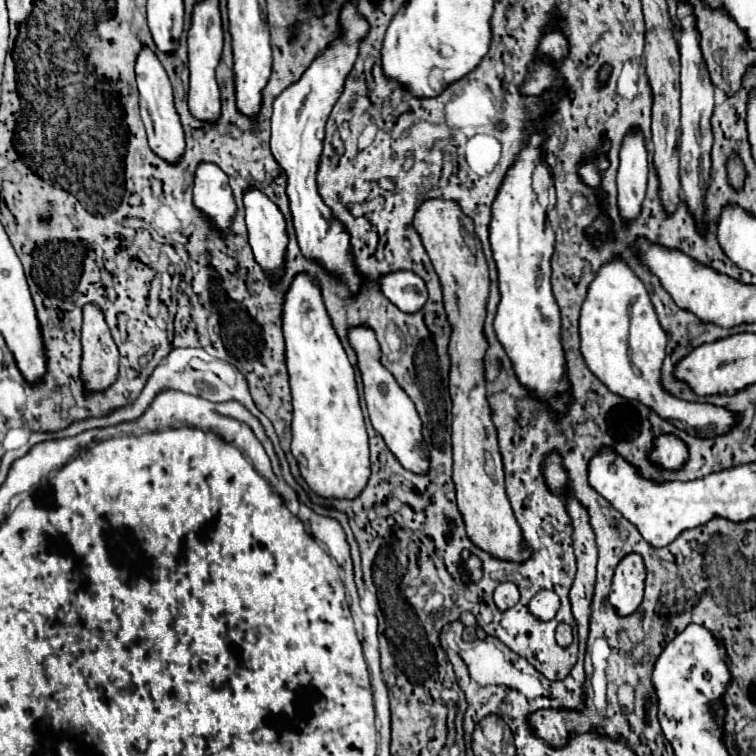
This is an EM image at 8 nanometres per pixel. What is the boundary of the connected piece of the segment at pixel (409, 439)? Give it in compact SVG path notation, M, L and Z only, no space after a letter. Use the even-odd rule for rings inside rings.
M363 325L351 327L347 331L347 337L349 337L349 343L351 343L355 355L357 355L357 365L359 365L361 377L363 377L363 395L365 395L369 419L371 419L375 431L385 439L391 453L399 459L399 463L405 469L409 469L413 473L427 473L427 469L429 469L427 457L423 457L415 447L415 443L419 443L423 439L421 437L421 419L417 415L413 401L399 387L395 377L383 367L381 347L379 347L379 341L377 341L373 329L363 327Z

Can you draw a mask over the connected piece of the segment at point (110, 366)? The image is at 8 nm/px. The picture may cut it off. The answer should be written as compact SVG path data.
M95 305L83 307L83 361L81 381L85 393L111 387L117 381L119 351L109 333L103 313Z

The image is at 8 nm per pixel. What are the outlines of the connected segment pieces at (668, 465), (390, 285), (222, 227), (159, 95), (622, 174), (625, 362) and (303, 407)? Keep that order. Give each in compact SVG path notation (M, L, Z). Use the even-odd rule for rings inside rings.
M665 433L655 437L651 453L649 453L649 461L657 467L669 469L669 471L679 471L683 469L683 465L687 463L687 445L673 433Z
M411 271L387 273L379 279L381 293L405 313L419 311L427 301L427 289L421 277Z
M201 163L197 167L193 203L205 217L209 217L219 235L225 237L237 207L229 187L229 179L217 165Z
M143 47L143 51L139 53L135 71L137 71L139 93L141 93L141 119L143 119L145 129L147 129L149 147L157 157L175 165L175 163L179 163L179 157L183 157L185 137L183 137L183 127L181 127L179 115L173 107L173 91L171 91L169 77L165 73L163 65L159 63L159 59L155 57L155 53L147 47Z
M631 129L623 137L619 159L621 159L617 173L619 211L625 221L631 221L641 213L641 203L645 197L647 173L649 173L645 139L639 129Z
M613 259L599 269L581 309L579 333L581 353L587 361L587 367L603 385L607 385L609 391L625 399L641 401L659 413L659 417L695 437L721 435L735 425L735 413L709 403L689 403L675 399L661 387L661 365L665 359L667 335L659 325L645 285L625 261Z
M299 273L285 295L283 309L283 333L287 343L287 369L291 377L293 395L293 445L291 453L299 463L301 477L309 489L325 499L355 499L367 485L371 475L369 443L365 421L359 405L359 393L355 383L355 371L343 351L343 345L331 325L327 309L321 299L321 291L307 273Z

